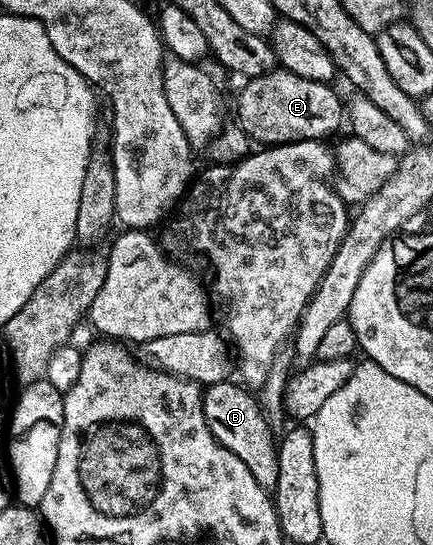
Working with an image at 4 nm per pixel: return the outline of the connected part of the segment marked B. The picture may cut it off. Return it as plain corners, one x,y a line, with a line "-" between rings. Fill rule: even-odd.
232,382
210,383
203,388
206,423
217,441
242,460
250,473
254,473
254,481
258,481
258,485
266,489
275,488
278,481
277,436
272,436
272,427
259,401
239,382

